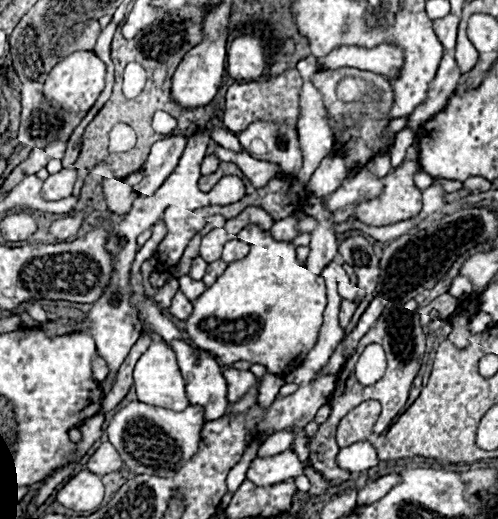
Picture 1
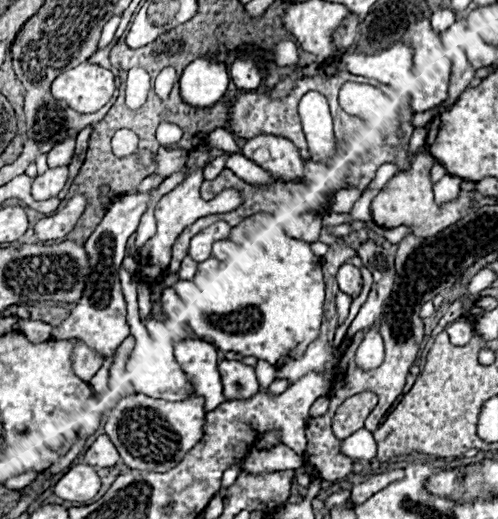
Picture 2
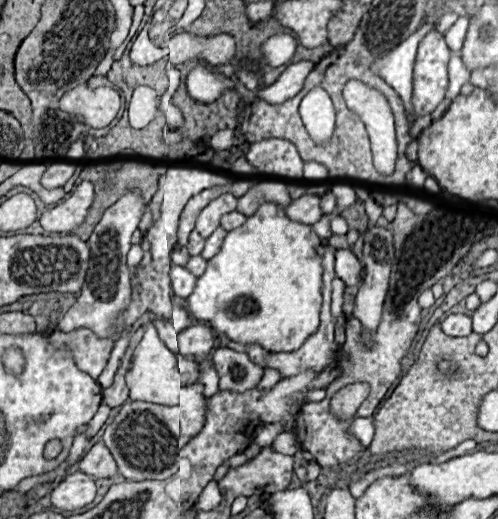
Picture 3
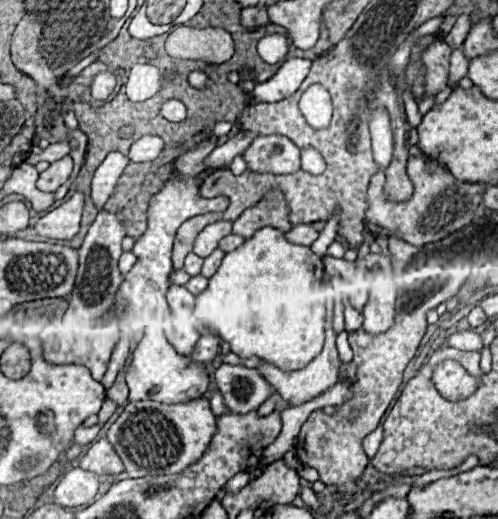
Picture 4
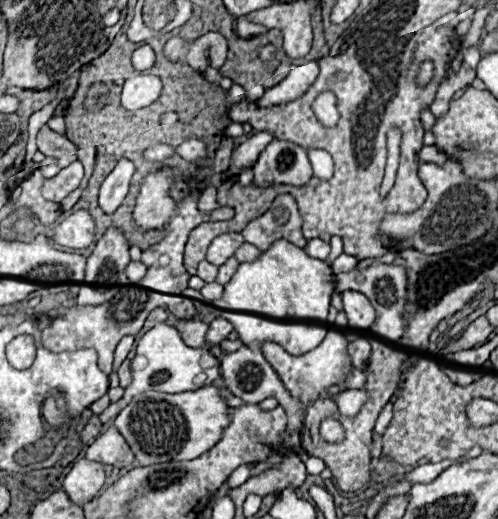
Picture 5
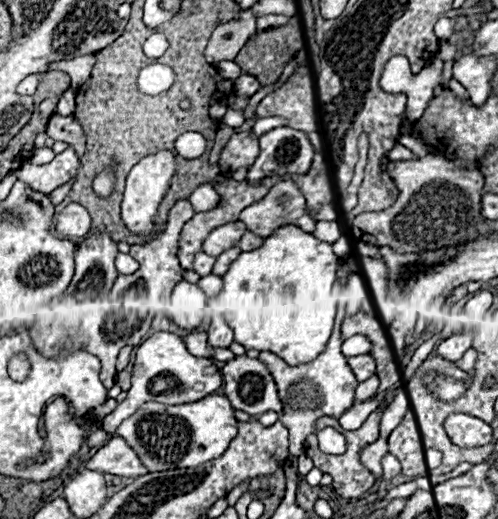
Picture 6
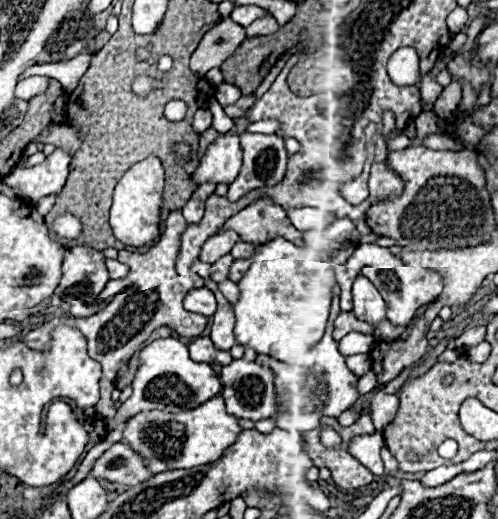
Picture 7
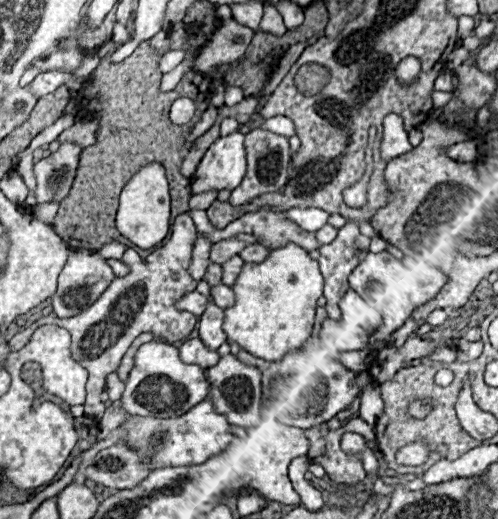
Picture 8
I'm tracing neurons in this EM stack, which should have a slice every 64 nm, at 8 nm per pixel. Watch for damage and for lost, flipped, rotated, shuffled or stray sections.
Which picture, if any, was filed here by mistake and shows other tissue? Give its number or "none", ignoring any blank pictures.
none

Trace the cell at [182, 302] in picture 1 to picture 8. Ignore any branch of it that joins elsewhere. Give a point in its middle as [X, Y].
[194, 303]

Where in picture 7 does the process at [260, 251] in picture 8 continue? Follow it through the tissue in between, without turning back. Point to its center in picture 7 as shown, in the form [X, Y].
[241, 250]

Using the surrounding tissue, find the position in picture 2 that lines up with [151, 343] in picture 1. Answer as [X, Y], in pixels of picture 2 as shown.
[139, 344]

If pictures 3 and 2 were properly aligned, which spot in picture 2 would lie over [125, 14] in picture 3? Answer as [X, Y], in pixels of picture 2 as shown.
[121, 0]

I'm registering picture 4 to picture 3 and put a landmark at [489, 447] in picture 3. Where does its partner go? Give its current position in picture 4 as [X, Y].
[493, 460]

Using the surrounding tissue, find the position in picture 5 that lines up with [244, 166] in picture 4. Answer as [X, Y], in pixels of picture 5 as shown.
[255, 175]

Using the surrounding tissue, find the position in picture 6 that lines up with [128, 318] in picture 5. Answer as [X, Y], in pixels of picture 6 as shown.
[128, 326]

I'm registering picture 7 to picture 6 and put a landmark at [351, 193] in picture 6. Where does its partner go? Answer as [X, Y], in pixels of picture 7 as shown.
[364, 186]

